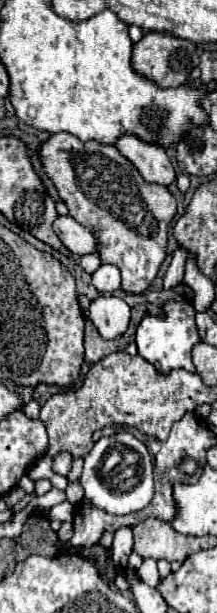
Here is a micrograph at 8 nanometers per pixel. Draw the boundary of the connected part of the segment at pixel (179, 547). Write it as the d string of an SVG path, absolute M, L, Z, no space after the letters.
M146 519L134 527L134 551L144 559L184 561L190 555L190 545L186 535L176 533L170 523Z

